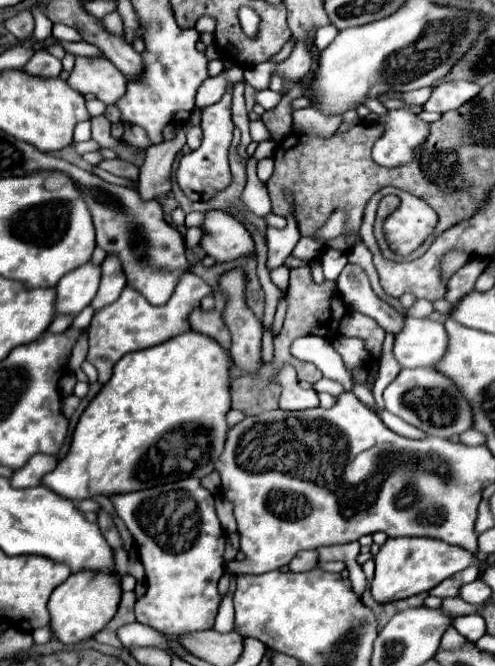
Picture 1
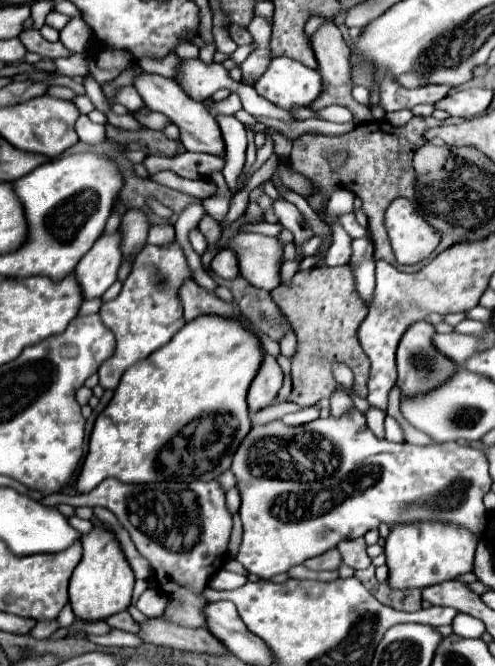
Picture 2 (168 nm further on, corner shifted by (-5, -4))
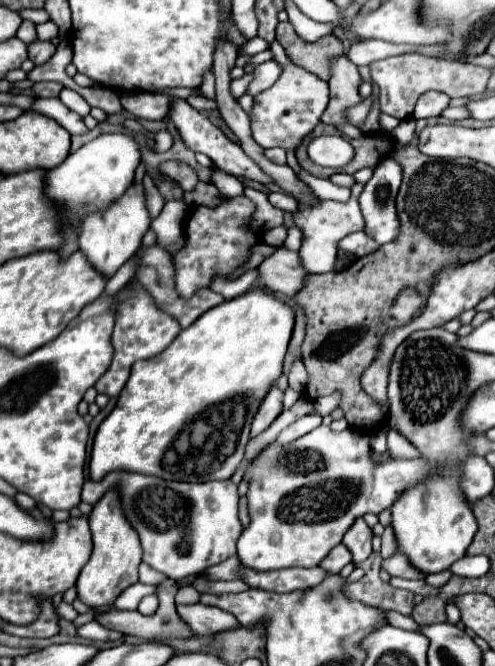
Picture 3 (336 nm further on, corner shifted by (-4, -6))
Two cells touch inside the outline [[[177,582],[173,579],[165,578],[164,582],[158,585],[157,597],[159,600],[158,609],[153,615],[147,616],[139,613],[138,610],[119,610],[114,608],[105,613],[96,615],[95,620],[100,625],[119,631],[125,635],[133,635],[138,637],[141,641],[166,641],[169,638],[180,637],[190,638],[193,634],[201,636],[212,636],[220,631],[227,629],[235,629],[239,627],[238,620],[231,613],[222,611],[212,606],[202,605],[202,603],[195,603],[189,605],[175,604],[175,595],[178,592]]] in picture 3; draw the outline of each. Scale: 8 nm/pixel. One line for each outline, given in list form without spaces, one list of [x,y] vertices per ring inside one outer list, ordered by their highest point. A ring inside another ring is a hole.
[[[165,578],[164,582],[158,585],[157,597],[159,600],[158,609],[153,615],[147,616],[143,613],[139,613],[138,610],[119,610],[114,608],[105,613],[99,613],[96,615],[95,620],[100,623],[100,625],[107,627],[107,629],[112,629],[114,631],[119,631],[125,635],[133,635],[138,637],[141,641],[166,641],[169,638],[180,637],[180,638],[190,638],[193,637],[193,631],[190,630],[188,625],[178,617],[178,613],[175,610],[175,595],[178,592],[177,582],[173,579]]]
[[[199,602],[189,605],[175,604],[175,610],[193,634],[212,636],[220,631],[239,627],[238,620],[231,613]]]

